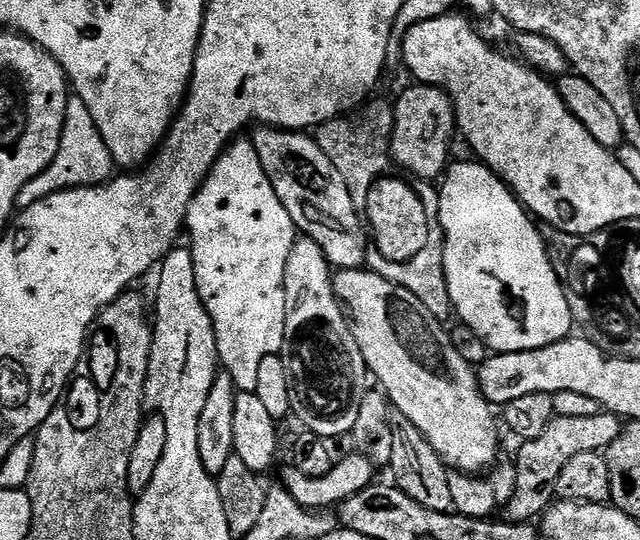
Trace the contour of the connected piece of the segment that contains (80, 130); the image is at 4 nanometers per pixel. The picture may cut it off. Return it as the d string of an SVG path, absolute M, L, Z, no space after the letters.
M69 96L58 155L54 155L50 167L46 167L46 171L42 171L42 175L30 179L30 183L26 183L26 187L22 187L22 191L18 191L16 209L34 207L34 203L38 203L43 197L48 197L63 189L82 189L103 185L113 176L113 173L112 156L98 131L98 127L94 124L94 119L90 116L90 110L86 108L86 103L82 103L80 97Z

